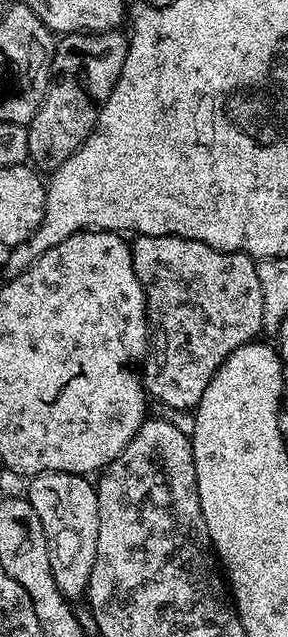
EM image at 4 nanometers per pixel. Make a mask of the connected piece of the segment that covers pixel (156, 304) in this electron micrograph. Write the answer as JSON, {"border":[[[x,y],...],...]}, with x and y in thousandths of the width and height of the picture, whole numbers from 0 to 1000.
{"border":[[[479,367],[458,375],[455,385],[462,388],[469,433],[503,460],[503,488],[510,490],[510,502],[517,504],[517,548],[497,570],[497,604],[507,620],[528,630],[535,625],[538,630],[563,631],[573,641],[587,644],[667,645],[691,634],[705,615],[719,615],[719,603],[733,603],[733,597],[747,590],[753,579],[774,571],[774,565],[788,565],[788,559],[802,559],[802,553],[816,553],[816,546],[882,535],[903,526],[892,523],[913,518],[920,512],[913,452],[899,443],[896,413],[868,405],[861,399],[750,392],[691,377],[649,377],[622,370],[538,370],[528,374],[524,370]]]}

